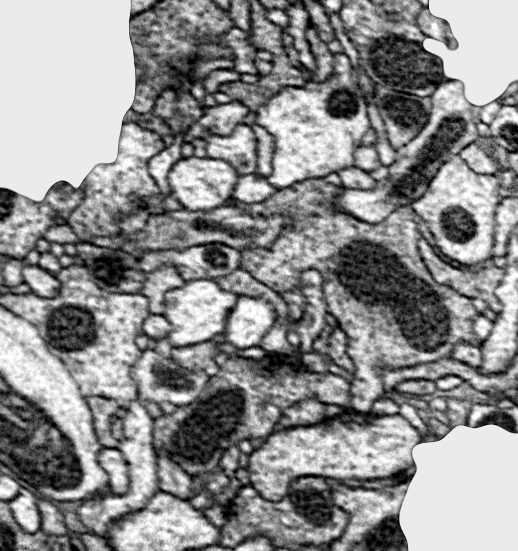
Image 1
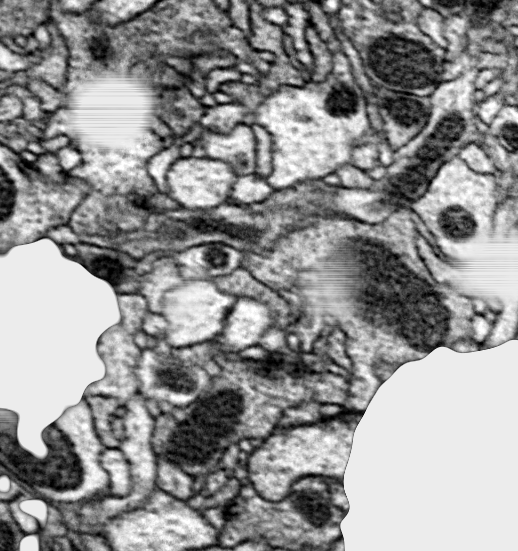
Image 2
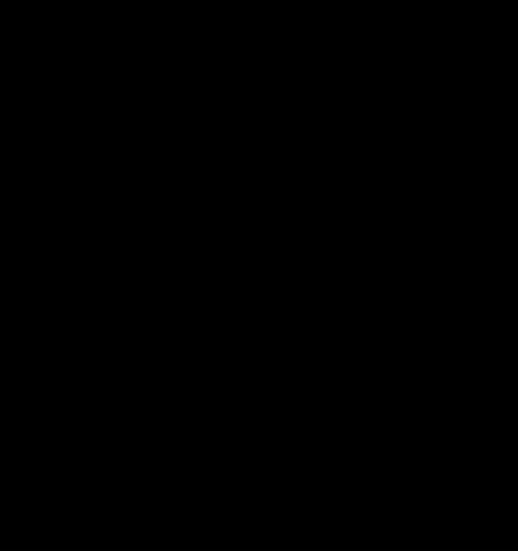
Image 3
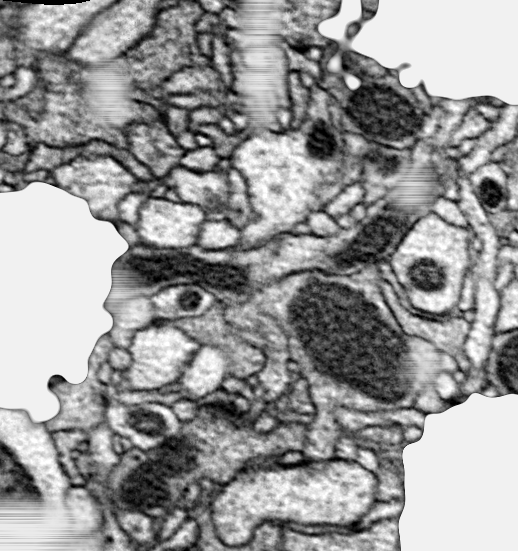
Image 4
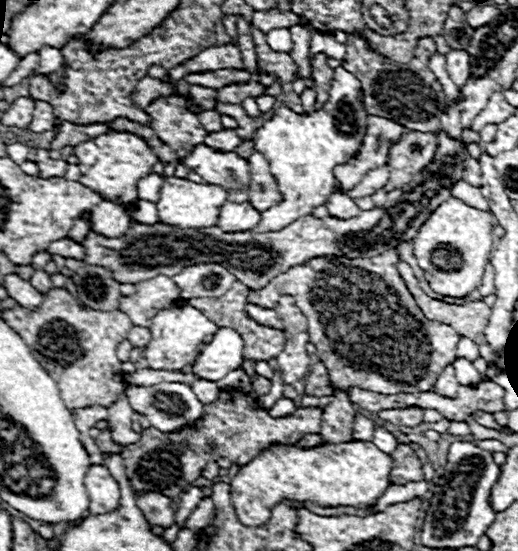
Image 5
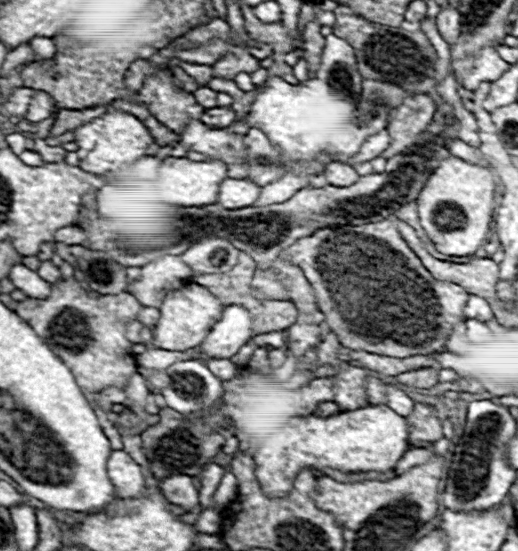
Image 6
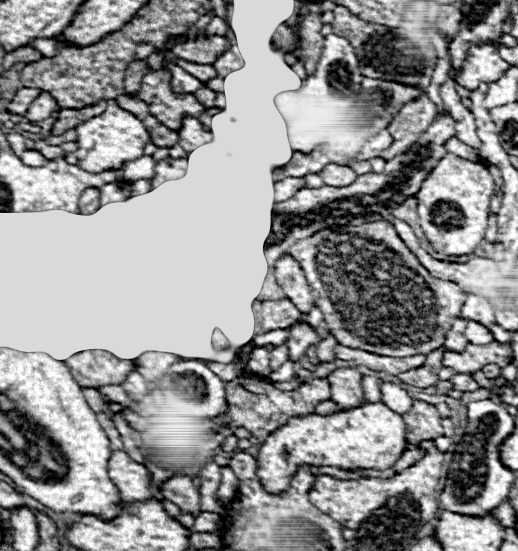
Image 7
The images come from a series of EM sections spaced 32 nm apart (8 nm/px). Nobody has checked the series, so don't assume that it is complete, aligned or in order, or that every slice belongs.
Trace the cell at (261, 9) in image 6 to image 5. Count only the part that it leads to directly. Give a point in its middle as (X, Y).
(279, 40)

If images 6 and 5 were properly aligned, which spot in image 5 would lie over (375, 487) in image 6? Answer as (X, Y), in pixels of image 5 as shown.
(352, 521)

